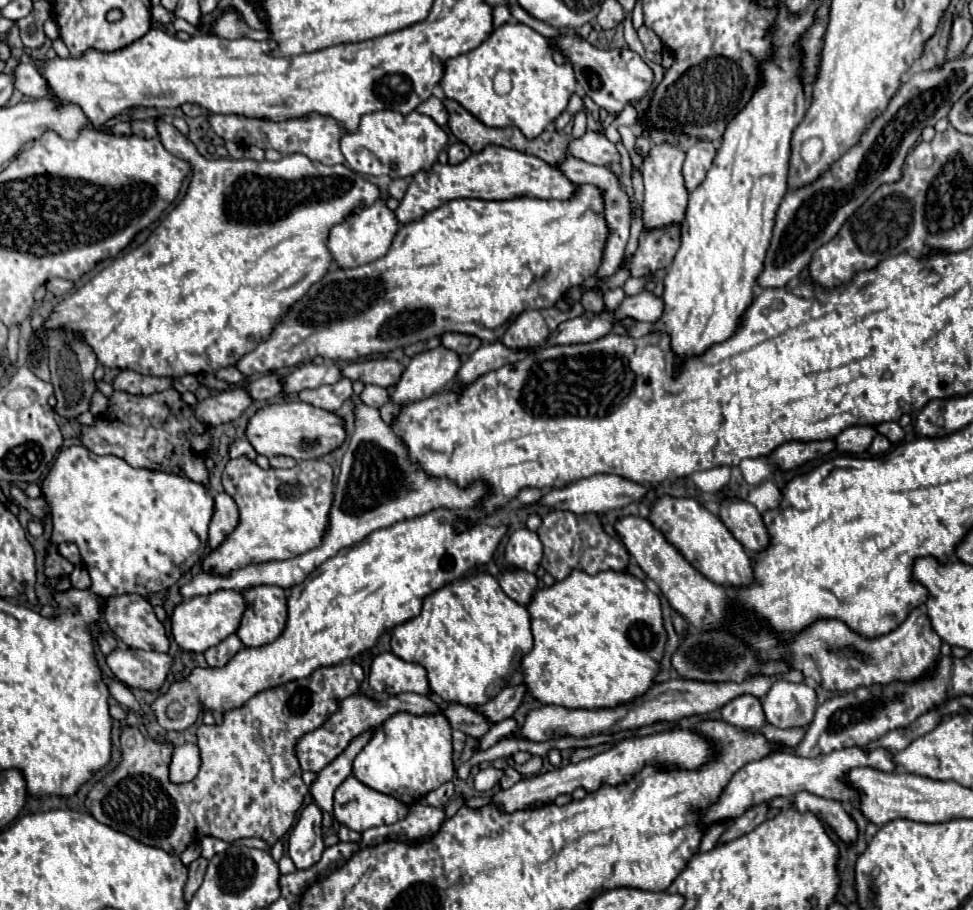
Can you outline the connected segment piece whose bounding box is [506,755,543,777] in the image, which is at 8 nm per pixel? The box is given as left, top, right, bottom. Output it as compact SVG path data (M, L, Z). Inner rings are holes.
M532 755L531 759L524 765L516 765L512 757L507 757L506 761L510 767L516 769L526 777L537 774L541 770L543 765L542 758L537 755Z

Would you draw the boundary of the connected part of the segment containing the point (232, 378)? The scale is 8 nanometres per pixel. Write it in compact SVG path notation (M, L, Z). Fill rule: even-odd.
M224 367L224 369L218 369L218 371L214 373L214 377L220 379L220 381L226 381L226 383L230 383L230 385L240 385L240 383L244 383L244 379L246 379L236 367Z

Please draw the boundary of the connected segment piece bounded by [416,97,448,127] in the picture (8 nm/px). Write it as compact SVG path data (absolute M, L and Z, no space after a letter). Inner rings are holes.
M436 97L426 99L416 111L418 111L418 113L424 113L424 115L428 115L428 117L432 117L440 127L444 127L444 125L448 123L448 111L446 111L444 103L442 103L440 99L436 99Z

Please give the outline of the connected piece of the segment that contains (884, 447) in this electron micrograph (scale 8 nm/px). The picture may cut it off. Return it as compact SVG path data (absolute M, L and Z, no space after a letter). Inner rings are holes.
M876 435L872 445L868 447L870 455L880 455L880 453L886 453L890 449L890 441L884 437L884 435Z

